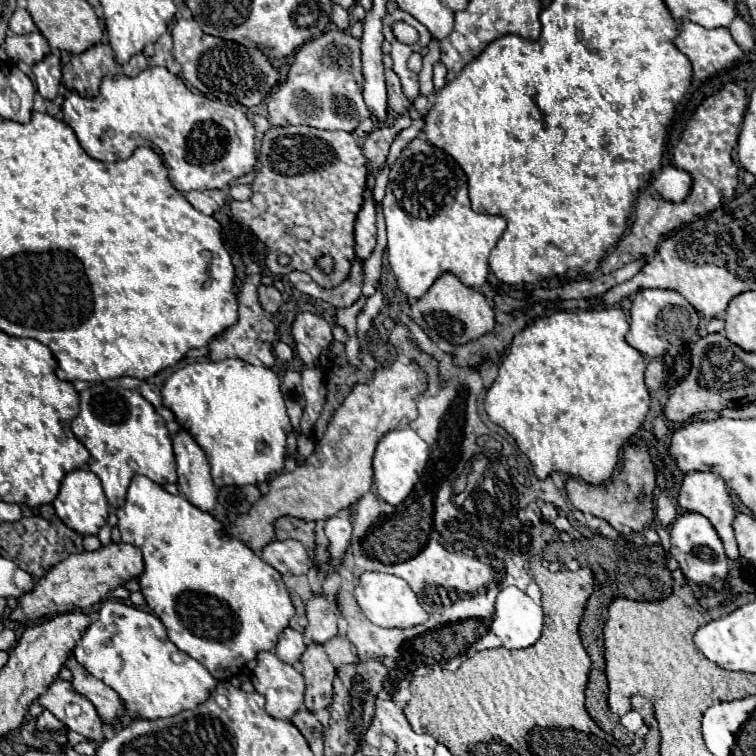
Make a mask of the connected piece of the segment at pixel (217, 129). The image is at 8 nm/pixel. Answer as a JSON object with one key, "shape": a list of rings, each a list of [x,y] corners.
{"shape":[[[148,67],[134,79],[104,77],[96,97],[84,99],[78,93],[72,93],[64,101],[62,113],[64,113],[64,123],[68,123],[74,129],[80,147],[92,159],[112,163],[112,161],[128,159],[138,147],[150,147],[162,155],[164,163],[168,165],[170,183],[182,193],[222,189],[236,177],[242,177],[248,171],[252,171],[256,163],[254,125],[246,119],[246,115],[240,109],[234,109],[232,105],[208,101],[194,95],[178,79],[178,75],[172,75],[166,67]]]}

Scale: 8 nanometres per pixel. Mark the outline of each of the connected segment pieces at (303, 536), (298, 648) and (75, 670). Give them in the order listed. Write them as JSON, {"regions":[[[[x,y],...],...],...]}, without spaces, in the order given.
{"regions":[[[[280,517],[274,521],[274,539],[296,539],[302,545],[306,545],[308,555],[314,555],[314,545],[316,545],[316,523],[314,521],[304,521],[298,517]]],[[[286,627],[282,633],[280,633],[280,639],[278,639],[278,645],[274,649],[274,653],[288,665],[294,665],[298,663],[300,655],[304,653],[306,649],[306,643],[304,643],[304,635],[300,631],[294,631],[290,627]]],[[[68,657],[66,667],[72,671],[72,687],[84,695],[88,701],[94,703],[94,707],[98,709],[98,715],[104,721],[114,721],[120,713],[122,713],[122,701],[120,697],[116,697],[116,691],[108,689],[108,685],[104,685],[100,679],[92,677],[78,661],[76,657]]]]}

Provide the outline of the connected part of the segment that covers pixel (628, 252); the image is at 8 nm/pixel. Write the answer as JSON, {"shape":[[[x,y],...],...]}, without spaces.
{"shape":[[[726,83],[720,91],[706,97],[698,105],[694,115],[686,123],[686,129],[678,145],[674,147],[674,165],[692,175],[690,195],[682,203],[670,203],[642,193],[636,201],[636,211],[630,231],[620,239],[616,249],[602,259],[600,269],[604,275],[624,267],[626,263],[638,259],[640,255],[654,255],[658,247],[658,237],[664,237],[672,229],[690,223],[696,215],[704,215],[716,209],[722,203],[722,199],[734,197],[734,191],[738,187],[738,167],[732,159],[732,149],[738,143],[738,133],[742,127],[746,105],[748,105],[748,95],[736,83]]]}

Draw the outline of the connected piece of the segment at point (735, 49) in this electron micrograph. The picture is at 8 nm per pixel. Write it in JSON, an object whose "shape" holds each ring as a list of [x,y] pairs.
{"shape":[[[682,21],[674,45],[690,59],[694,77],[700,81],[742,57],[742,49],[736,45],[728,29],[704,29],[692,21]]]}

